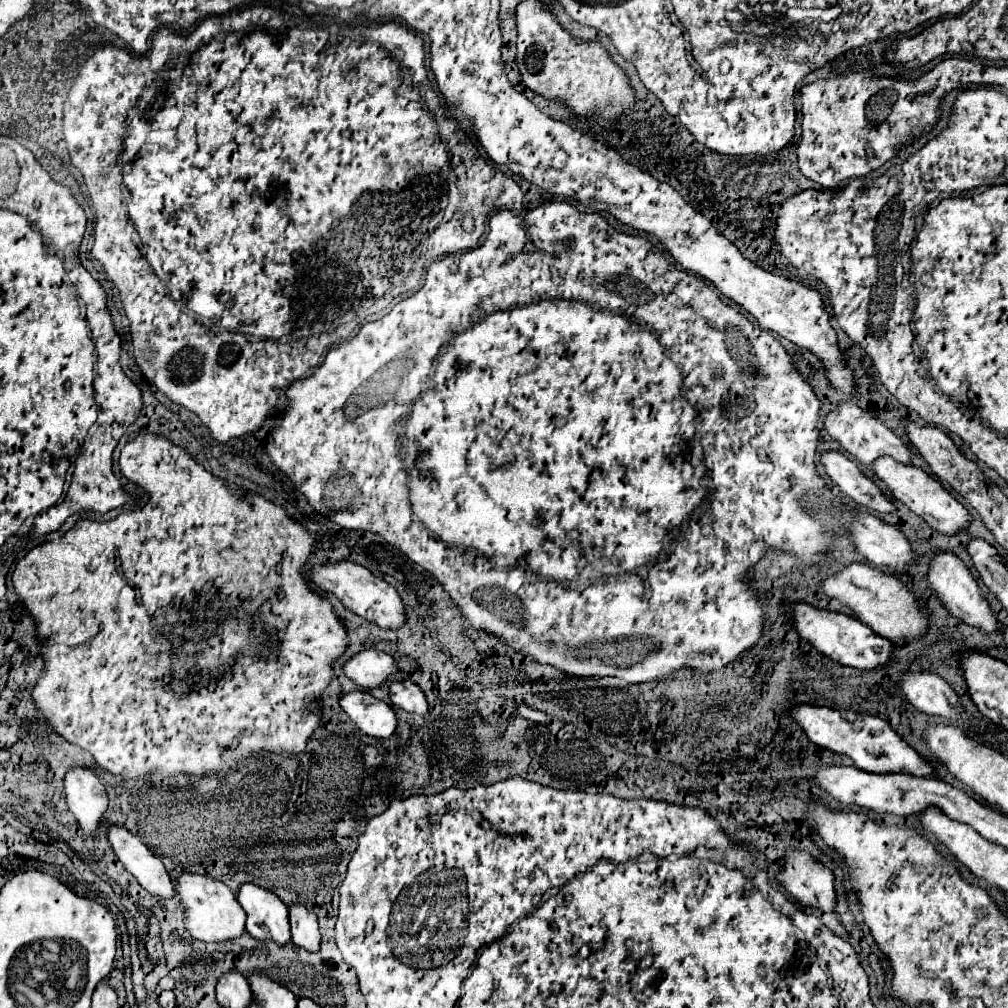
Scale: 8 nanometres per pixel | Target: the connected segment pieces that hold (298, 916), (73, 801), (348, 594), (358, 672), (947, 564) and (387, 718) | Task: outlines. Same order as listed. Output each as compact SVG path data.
M293 902L289 906L289 916L291 916L291 940L305 950L317 952L321 934L315 912L301 902Z
M85 766L69 768L65 774L67 806L87 834L95 834L107 808L107 794L93 770Z
M345 560L315 564L311 572L311 582L325 592L333 592L347 610L367 618L369 622L375 622L381 628L399 630L405 624L405 610L397 590L389 586L383 578L373 576L365 566L359 566L355 562L345 562Z
M367 648L367 650L361 650L355 656L351 656L343 664L343 672L355 684L359 684L363 688L375 688L385 678L389 678L391 674L397 672L397 664L389 654L377 652L375 648Z
M949 552L937 554L935 560L929 566L927 582L929 582L929 588L939 596L939 600L943 602L943 606L947 606L949 612L955 618L959 618L961 622L965 622L969 626L975 626L979 630L985 630L985 632L995 632L999 628L997 626L999 624L997 614L993 612L993 608L983 598L983 594L981 594L981 590L977 586L975 576L971 574L971 570L955 554L949 554Z
M353 690L343 694L339 698L339 706L367 736L389 738L397 728L395 710L383 700L371 696L367 690Z

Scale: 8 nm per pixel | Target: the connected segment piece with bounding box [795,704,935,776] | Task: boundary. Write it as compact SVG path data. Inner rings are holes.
M799 706L795 720L807 732L809 740L821 748L837 754L847 754L859 770L873 774L911 774L911 776L935 776L935 768L925 756L915 752L905 740L891 730L891 726L871 714L849 714L821 706Z

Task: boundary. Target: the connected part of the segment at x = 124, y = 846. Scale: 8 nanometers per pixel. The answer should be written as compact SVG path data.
M109 826L107 838L117 860L139 880L139 884L149 894L161 898L175 896L171 876L167 874L163 862L137 836L133 836L125 826Z

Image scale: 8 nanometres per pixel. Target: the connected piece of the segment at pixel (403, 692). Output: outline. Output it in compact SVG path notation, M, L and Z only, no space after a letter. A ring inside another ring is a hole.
M395 680L389 686L389 700L395 708L401 708L405 712L417 712L425 714L429 710L429 704L425 700L425 694L417 684L411 684L409 680Z

